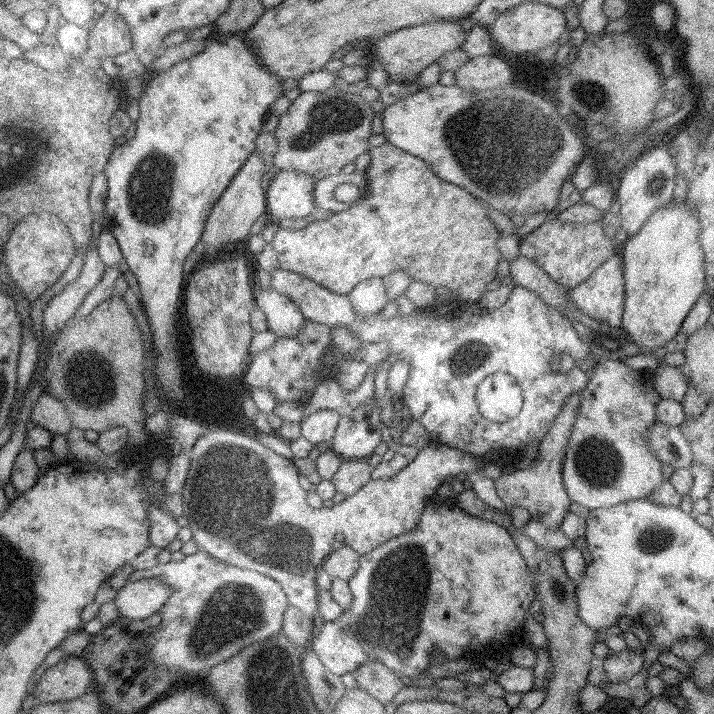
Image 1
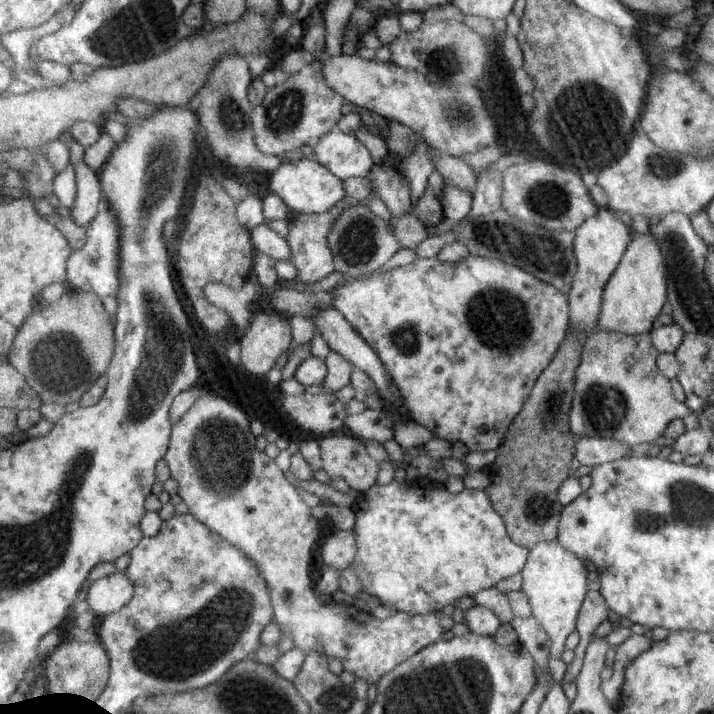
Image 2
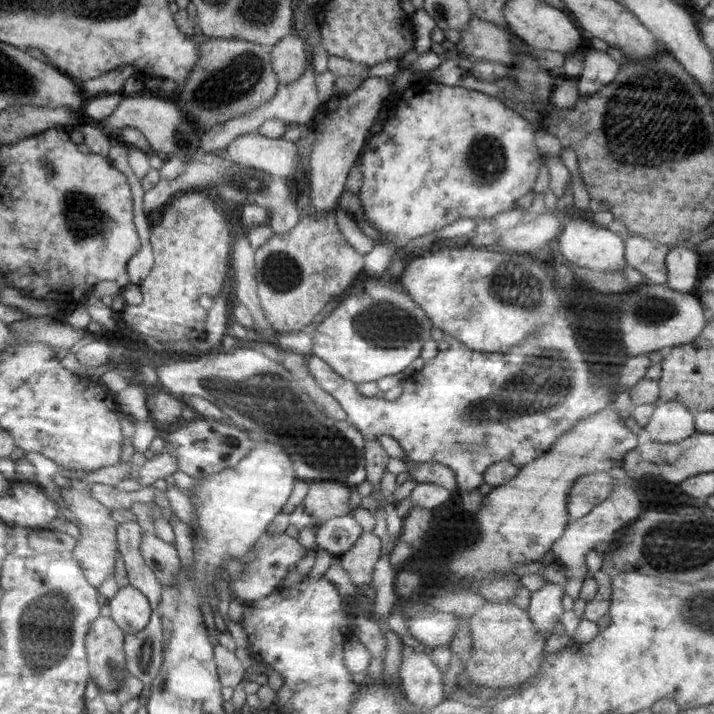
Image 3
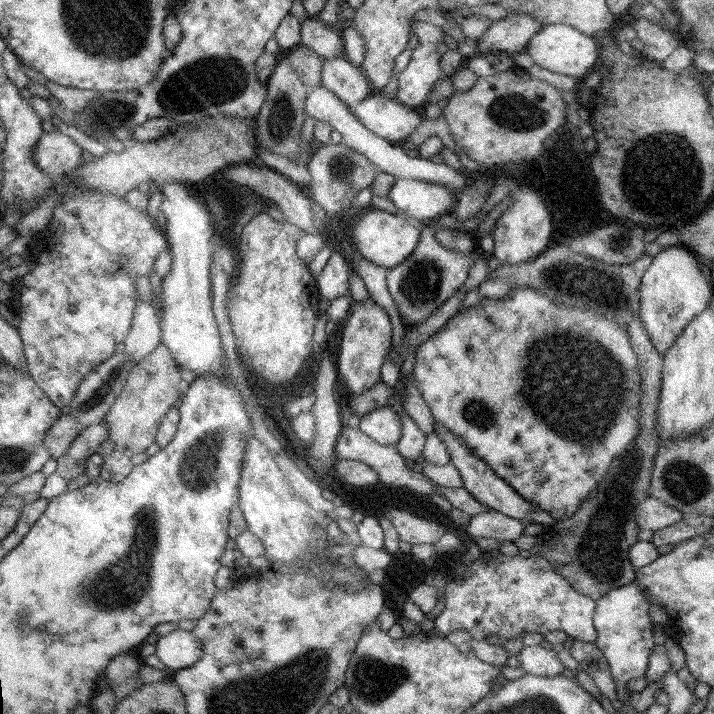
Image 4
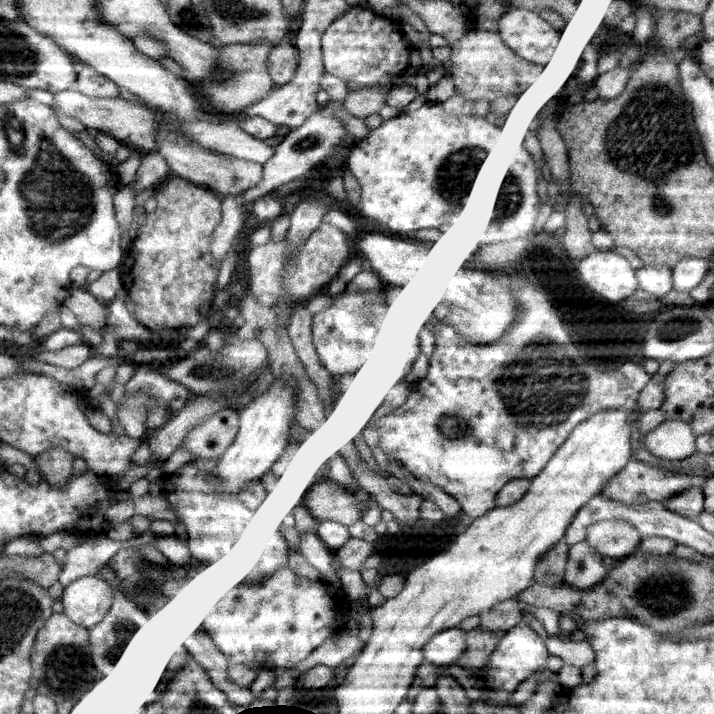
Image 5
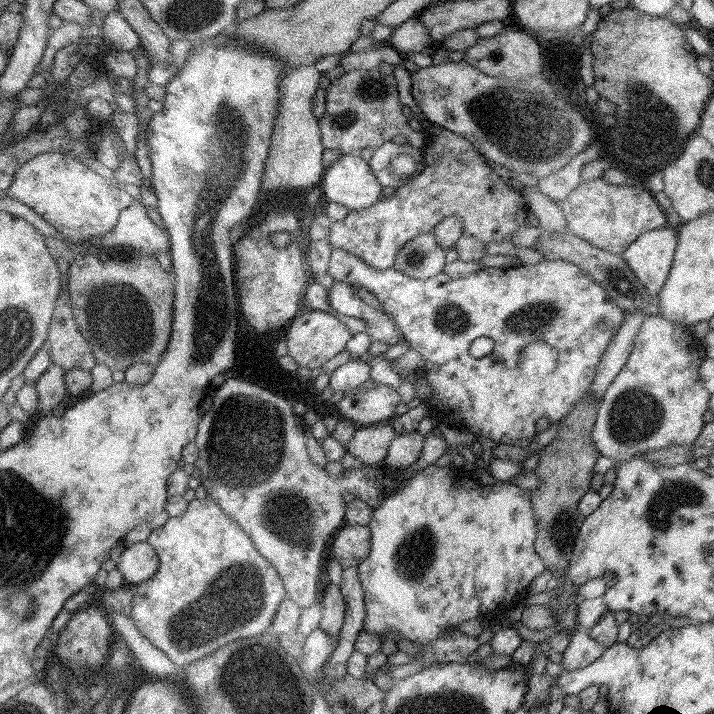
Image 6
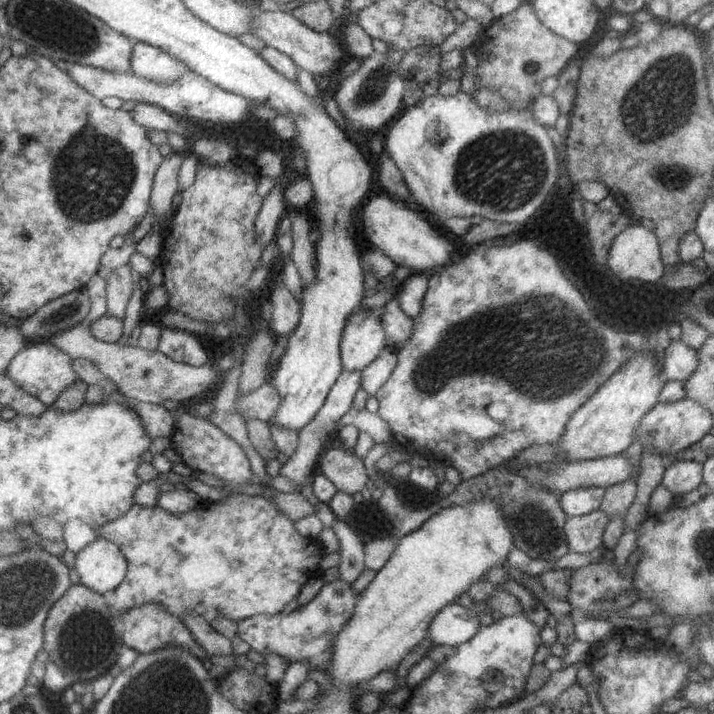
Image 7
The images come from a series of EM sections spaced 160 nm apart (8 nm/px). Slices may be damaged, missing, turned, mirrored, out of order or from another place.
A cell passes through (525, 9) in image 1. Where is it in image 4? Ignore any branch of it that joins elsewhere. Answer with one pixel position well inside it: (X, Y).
(560, 49)

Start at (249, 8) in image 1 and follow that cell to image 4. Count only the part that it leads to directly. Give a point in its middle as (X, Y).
(304, 60)

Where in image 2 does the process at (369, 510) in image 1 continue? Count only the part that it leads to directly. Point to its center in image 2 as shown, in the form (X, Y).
(236, 491)

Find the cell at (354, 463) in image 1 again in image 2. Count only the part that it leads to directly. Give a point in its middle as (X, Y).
(341, 458)

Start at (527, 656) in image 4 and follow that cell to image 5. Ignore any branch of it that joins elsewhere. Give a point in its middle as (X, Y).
(444, 648)

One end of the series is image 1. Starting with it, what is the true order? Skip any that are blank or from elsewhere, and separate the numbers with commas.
1, 6, 2, 4, 7, 5, 3

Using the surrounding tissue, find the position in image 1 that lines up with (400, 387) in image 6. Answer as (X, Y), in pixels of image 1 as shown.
(373, 425)

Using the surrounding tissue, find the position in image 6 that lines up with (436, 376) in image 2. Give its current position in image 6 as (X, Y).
(481, 373)

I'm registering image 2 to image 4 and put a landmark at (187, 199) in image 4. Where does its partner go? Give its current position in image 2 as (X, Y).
(114, 145)

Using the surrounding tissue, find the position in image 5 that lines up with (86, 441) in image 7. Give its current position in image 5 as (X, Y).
(82, 480)

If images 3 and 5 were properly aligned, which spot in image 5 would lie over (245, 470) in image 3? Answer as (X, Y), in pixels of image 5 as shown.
(220, 458)

